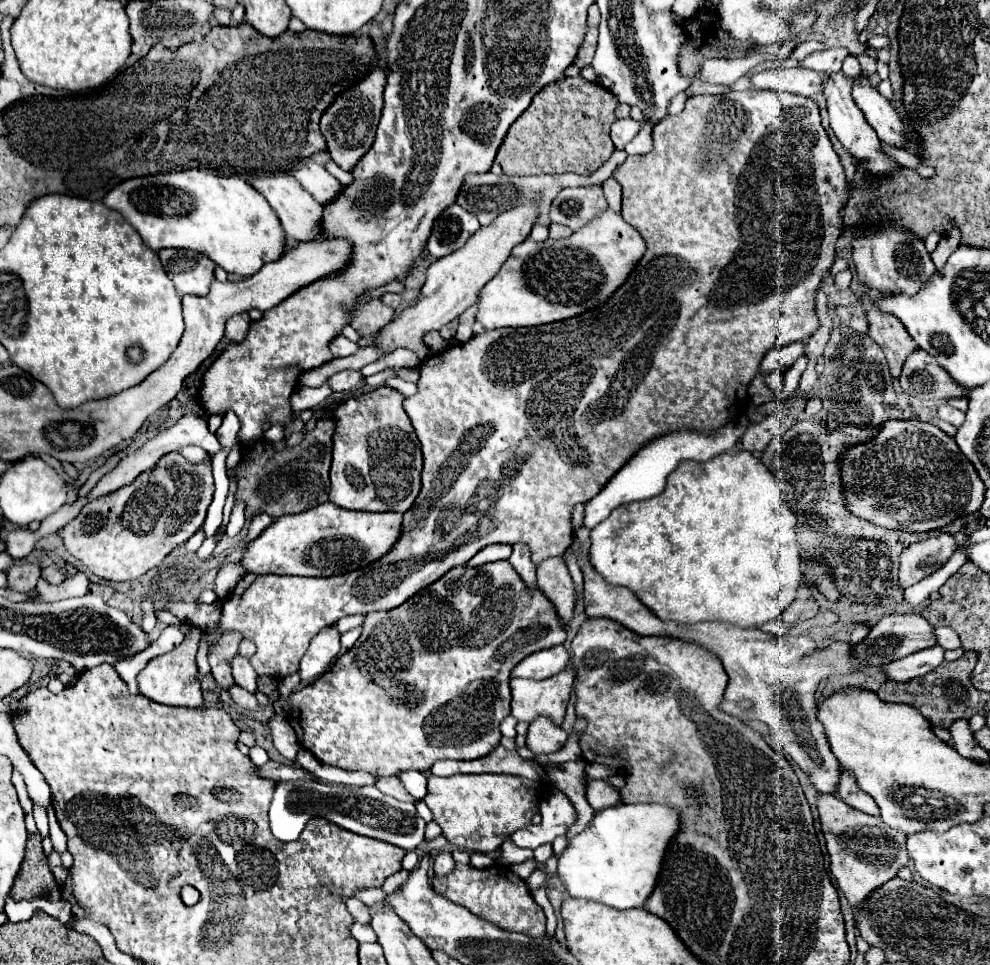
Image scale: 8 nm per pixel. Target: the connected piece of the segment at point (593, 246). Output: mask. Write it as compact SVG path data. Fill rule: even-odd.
M610 208L594 216L594 220L566 240L548 238L536 242L526 238L512 250L500 272L480 290L476 320L486 330L496 330L506 326L540 326L578 316L606 302L626 280L644 250L646 244L636 228L626 224Z

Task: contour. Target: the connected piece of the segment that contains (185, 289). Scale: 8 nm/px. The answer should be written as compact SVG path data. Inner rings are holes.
M160 250L158 252L166 274L172 278L178 294L206 296L214 280L214 262L194 250Z

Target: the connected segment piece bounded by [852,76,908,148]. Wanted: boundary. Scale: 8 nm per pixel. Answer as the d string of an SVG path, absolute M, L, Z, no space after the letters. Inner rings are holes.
M866 76L856 78L854 86L852 86L852 98L856 102L856 106L862 108L868 124L876 130L878 138L898 146L898 148L906 148L906 134L902 128L902 120L896 114L896 110L890 106L890 102L876 90L870 86Z

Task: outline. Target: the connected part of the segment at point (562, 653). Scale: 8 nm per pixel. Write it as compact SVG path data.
M564 646L530 654L512 670L512 678L546 680L548 676L556 676L558 672L562 672L568 666L568 658L570 656Z

